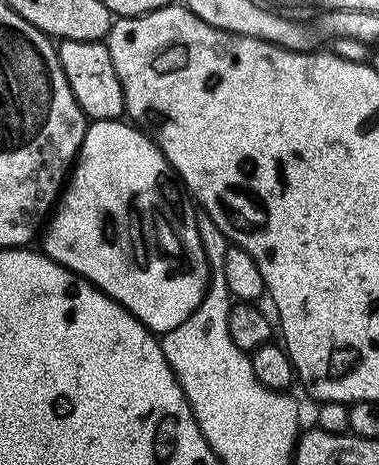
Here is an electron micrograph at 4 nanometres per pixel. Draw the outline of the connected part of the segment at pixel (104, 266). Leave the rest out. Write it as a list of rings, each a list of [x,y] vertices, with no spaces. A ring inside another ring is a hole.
[[[124,120],[89,121],[80,145],[80,153],[70,171],[70,177],[42,230],[42,239],[44,238],[42,250],[50,260],[62,264],[67,270],[80,274],[86,281],[93,282],[104,294],[110,295],[114,301],[126,307],[146,329],[151,330],[157,336],[169,334],[171,330],[178,328],[178,324],[182,324],[182,320],[186,320],[186,316],[190,316],[190,312],[198,308],[198,304],[204,299],[204,293],[208,290],[210,277],[210,264],[202,252],[202,240],[198,236],[196,227],[197,211],[188,207],[189,199],[173,174],[172,165],[168,163],[164,153],[143,130]]]

